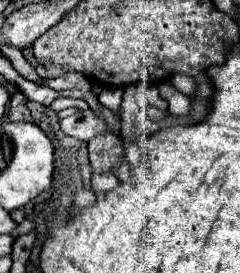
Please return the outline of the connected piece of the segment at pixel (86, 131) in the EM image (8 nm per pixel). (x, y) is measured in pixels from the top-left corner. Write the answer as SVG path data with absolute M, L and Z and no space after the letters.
M80 110L80 112L76 112L76 114L72 114L72 116L64 118L64 120L60 120L60 130L66 136L72 136L76 140L86 142L92 136L104 132L106 126L104 126L104 122L98 116L94 116L92 110Z

